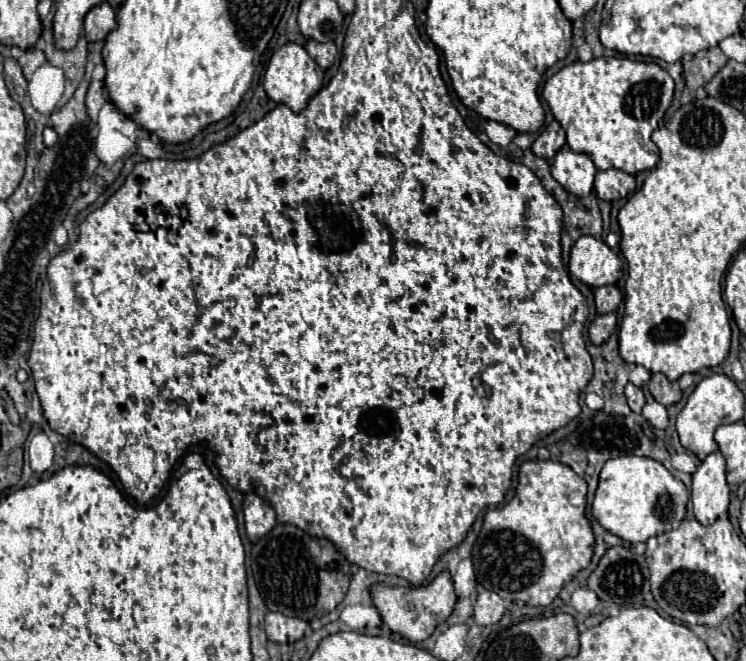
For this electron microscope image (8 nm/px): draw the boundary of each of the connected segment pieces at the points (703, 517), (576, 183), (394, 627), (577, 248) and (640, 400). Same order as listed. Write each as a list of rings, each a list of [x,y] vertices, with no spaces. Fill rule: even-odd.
[[[722,452],[708,454],[692,474],[692,504],[700,524],[712,524],[728,510],[730,488],[726,484],[726,460]]]
[[[562,148],[554,156],[552,176],[568,192],[572,192],[578,198],[584,198],[594,188],[596,166],[588,154],[578,154],[578,152],[572,152],[568,148]]]
[[[442,572],[438,574],[428,586],[418,586],[418,588],[412,588],[412,586],[384,586],[384,584],[378,584],[378,586],[372,586],[372,600],[374,600],[374,606],[378,608],[380,616],[382,616],[382,622],[396,634],[400,634],[402,638],[410,640],[410,642],[422,642],[426,640],[428,636],[434,634],[436,626],[446,622],[452,612],[454,612],[454,606],[456,606],[456,594],[454,594],[454,584],[452,584],[452,578],[448,572]]]
[[[580,236],[570,250],[568,270],[574,278],[588,286],[616,284],[622,276],[622,260],[604,240]]]
[[[626,384],[626,398],[628,398],[628,406],[630,406],[630,410],[632,412],[636,412],[636,414],[640,414],[642,412],[642,408],[644,408],[644,404],[646,404],[646,400],[644,400],[644,392],[638,388],[638,386],[634,386],[634,384]]]

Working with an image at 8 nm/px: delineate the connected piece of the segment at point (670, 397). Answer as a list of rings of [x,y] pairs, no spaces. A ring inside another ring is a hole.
[[[652,374],[650,382],[648,382],[648,390],[656,398],[656,402],[660,402],[666,408],[680,402],[680,398],[682,398],[682,390],[680,390],[678,382],[670,382],[664,374]]]

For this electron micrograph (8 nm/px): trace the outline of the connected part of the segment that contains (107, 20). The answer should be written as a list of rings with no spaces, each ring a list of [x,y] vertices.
[[[100,2],[84,18],[84,32],[88,40],[102,40],[116,28],[116,14],[108,2]]]

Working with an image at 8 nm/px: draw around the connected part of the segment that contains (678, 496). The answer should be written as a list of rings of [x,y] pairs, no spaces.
[[[618,456],[604,464],[600,484],[592,502],[598,522],[630,544],[646,542],[666,530],[674,530],[686,516],[690,492],[682,480],[674,478],[660,462],[642,456]]]

